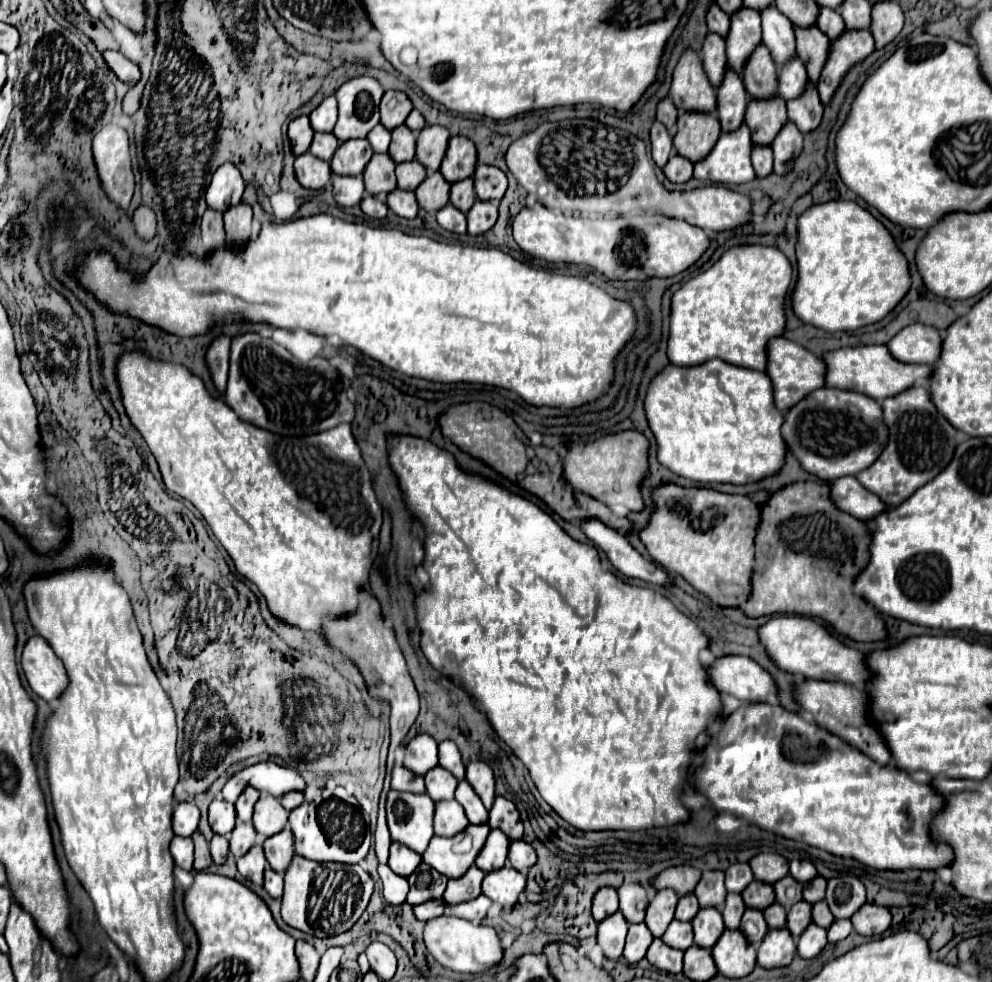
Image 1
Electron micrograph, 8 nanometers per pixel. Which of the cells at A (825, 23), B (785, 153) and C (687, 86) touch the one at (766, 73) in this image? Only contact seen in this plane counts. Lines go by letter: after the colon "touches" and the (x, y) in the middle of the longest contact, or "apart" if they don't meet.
A: apart
B: apart
C: apart

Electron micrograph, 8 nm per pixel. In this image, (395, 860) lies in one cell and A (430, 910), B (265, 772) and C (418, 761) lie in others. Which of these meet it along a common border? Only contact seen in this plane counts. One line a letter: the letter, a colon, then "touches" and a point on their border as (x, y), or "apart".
A: apart
B: apart
C: apart

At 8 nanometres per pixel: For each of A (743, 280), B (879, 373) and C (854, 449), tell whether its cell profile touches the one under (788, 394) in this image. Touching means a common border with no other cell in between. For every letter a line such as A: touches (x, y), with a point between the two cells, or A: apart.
A: touches (765, 350)
B: touches (824, 370)
C: touches (803, 398)

